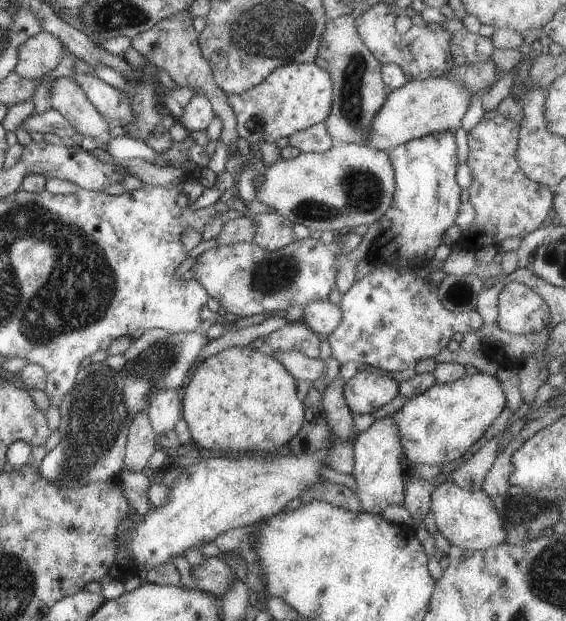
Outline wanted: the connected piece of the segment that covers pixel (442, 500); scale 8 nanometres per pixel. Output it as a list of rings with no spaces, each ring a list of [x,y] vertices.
[[[446,479],[434,488],[430,511],[434,514],[438,531],[451,545],[460,549],[480,551],[505,542],[507,531],[503,519],[499,518],[490,496],[483,490],[472,491],[461,488]]]

